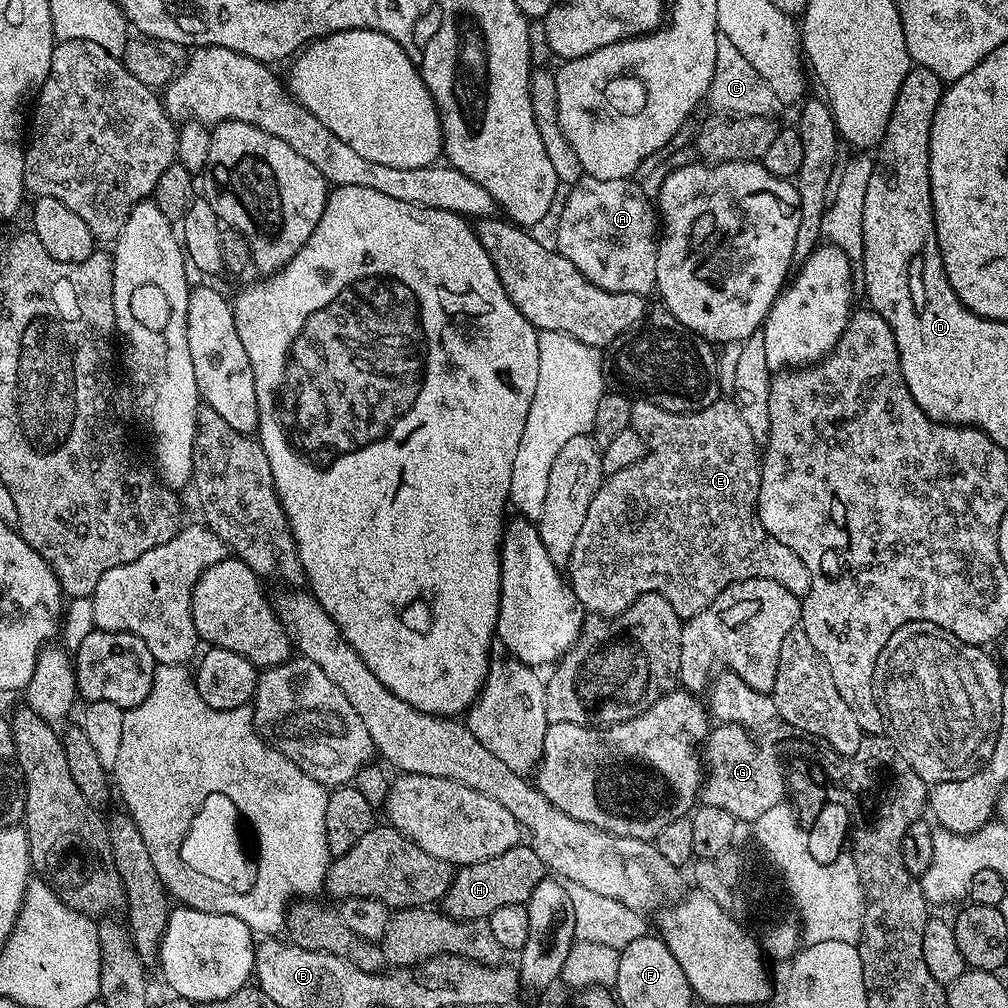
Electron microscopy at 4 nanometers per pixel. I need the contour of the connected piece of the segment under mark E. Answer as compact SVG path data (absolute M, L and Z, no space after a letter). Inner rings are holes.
M636 398L632 400L632 424L637 434L644 439L646 449L644 456L635 464L611 473L601 483L600 489L594 494L594 502L590 502L590 510L586 510L586 522L582 522L582 530L578 530L578 538L574 538L574 550L568 557L566 565L566 576L570 581L570 587L585 613L611 618L625 612L642 594L657 592L659 596L665 596L668 599L670 606L674 606L681 621L686 621L694 614L706 610L706 606L710 606L710 602L714 602L714 598L718 598L718 594L722 594L722 590L726 590L734 582L750 578L773 580L786 586L786 590L790 590L790 594L804 597L810 590L810 578L812 577L810 570L806 570L806 562L802 562L802 558L798 558L798 554L794 554L794 550L790 546L782 546L782 542L778 542L778 538L770 535L762 526L760 516L756 512L756 499L760 493L762 452L754 442L754 434L750 434L746 421L739 416L731 399L718 399L710 406L697 412L671 412L662 410L662 406L649 400Z

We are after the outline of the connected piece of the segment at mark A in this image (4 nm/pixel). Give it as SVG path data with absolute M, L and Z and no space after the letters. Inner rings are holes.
M585 175L567 189L568 197L559 205L560 217L556 220L555 247L576 269L607 292L651 293L656 286L656 250L658 247L658 216L654 204L644 197L638 185L626 180L599 180Z

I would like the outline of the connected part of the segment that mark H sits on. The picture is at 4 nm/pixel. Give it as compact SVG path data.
M521 842L515 848L506 850L506 854L457 867L444 895L442 911L445 916L452 916L456 920L487 920L490 914L494 914L494 910L502 906L527 905L530 894L534 894L534 886L538 886L538 882L545 879L545 876L546 869L542 858L538 858L538 854L534 854L534 850L527 843Z

